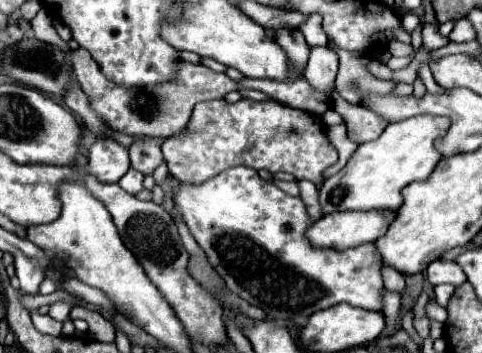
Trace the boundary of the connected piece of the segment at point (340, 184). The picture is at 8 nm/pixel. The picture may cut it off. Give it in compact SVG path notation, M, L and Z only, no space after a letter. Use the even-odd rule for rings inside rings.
M418 115L410 117L398 123L390 123L384 133L368 143L358 145L358 149L352 153L350 161L340 169L336 175L328 177L324 185L320 187L318 201L322 207L322 213L334 213L334 211L372 211L372 209L398 209L402 205L402 187L406 187L412 181L424 181L436 167L436 163L442 159L442 155L434 149L434 139L438 139L448 127L448 119L434 117L434 115Z

